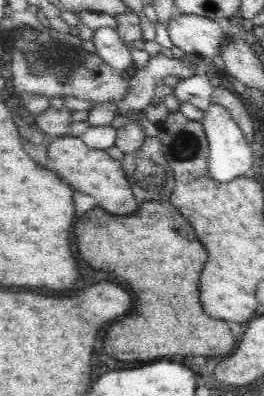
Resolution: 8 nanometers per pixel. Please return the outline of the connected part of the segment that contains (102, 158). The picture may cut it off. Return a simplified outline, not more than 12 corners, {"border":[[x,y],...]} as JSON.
{"border":[[64,134],[52,170],[114,216],[138,208],[119,160]]}

